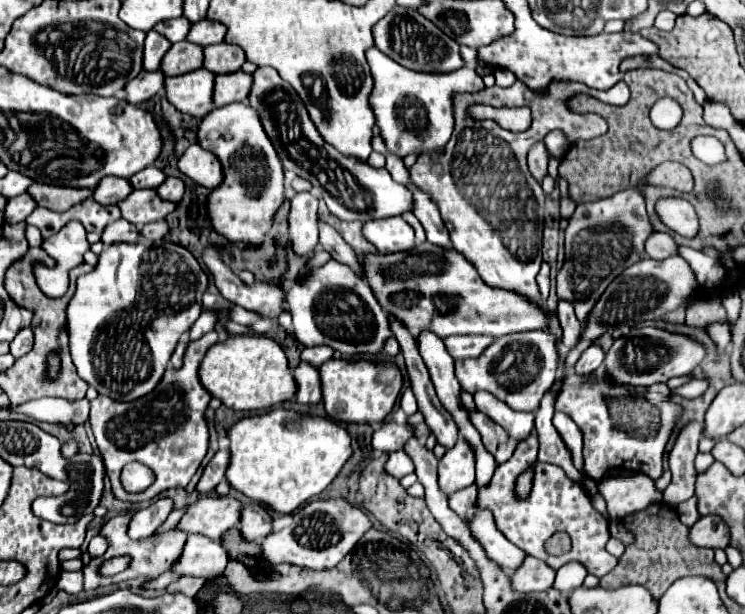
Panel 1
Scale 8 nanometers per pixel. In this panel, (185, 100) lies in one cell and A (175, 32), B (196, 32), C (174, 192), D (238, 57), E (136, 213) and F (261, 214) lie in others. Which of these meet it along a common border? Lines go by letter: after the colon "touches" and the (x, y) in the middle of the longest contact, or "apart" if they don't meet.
A: apart
B: apart
C: apart
D: touches (209, 70)
E: apart
F: touches (207, 112)

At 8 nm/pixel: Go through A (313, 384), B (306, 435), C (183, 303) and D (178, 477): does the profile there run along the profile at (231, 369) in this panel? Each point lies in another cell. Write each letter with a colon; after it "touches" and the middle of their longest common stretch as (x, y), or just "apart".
A: touches (295, 386)
B: touches (270, 408)
C: apart
D: touches (198, 367)

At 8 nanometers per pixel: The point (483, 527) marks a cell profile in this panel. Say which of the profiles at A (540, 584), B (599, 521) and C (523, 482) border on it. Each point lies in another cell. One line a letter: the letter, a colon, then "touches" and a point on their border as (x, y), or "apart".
A: touches (518, 565)
B: touches (500, 530)
C: apart

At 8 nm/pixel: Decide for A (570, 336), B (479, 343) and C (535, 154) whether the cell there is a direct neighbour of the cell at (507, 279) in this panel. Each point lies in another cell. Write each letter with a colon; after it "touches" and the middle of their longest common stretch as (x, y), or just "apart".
A: touches (561, 331)
B: apart
C: touches (527, 163)

